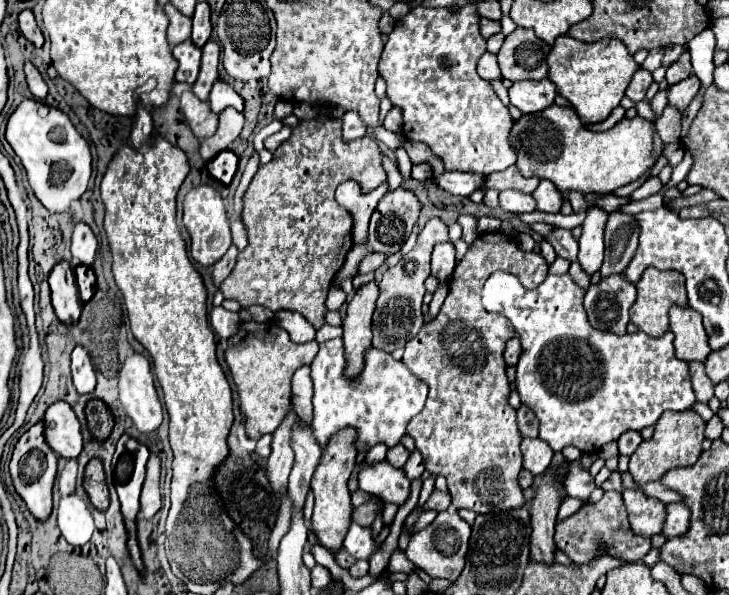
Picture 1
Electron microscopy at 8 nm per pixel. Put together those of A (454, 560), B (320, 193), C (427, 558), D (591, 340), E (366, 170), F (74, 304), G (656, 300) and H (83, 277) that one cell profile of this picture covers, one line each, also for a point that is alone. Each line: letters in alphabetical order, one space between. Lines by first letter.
A C
B E
D
F
G
H

